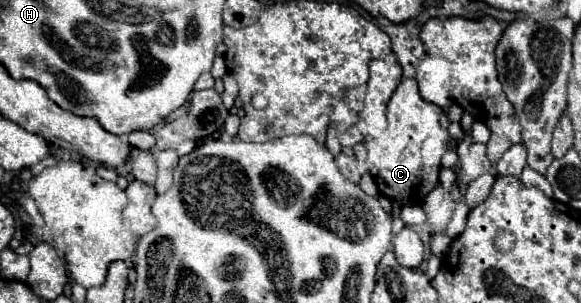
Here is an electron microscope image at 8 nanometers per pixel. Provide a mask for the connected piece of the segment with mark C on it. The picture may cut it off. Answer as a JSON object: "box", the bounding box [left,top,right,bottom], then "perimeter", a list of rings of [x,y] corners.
{"box":[363,78,449,206],"perimeter":[[[403,78],[399,82],[399,86],[395,88],[395,92],[391,94],[391,98],[387,102],[387,110],[385,110],[387,126],[385,126],[385,130],[379,136],[365,136],[365,140],[363,140],[363,146],[367,148],[367,170],[375,178],[375,184],[379,186],[383,196],[397,200],[403,206],[409,204],[409,202],[421,204],[423,202],[421,194],[425,194],[429,188],[433,188],[437,184],[439,160],[447,150],[445,142],[449,138],[447,128],[443,128],[441,122],[439,122],[439,114],[441,114],[439,106],[429,104],[419,96],[415,78]]]}

